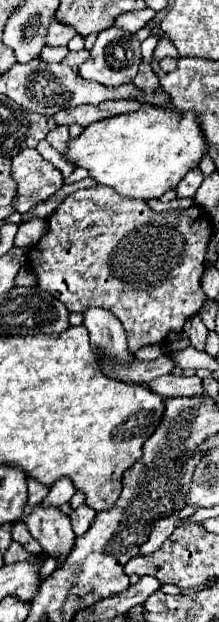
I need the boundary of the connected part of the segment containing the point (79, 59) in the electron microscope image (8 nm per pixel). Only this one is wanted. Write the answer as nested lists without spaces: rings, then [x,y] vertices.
[[[88,50],[70,52],[70,54],[64,58],[64,64],[66,64],[66,66],[70,66],[72,70],[78,70],[78,66],[80,66],[84,60],[88,60],[88,56],[90,56],[90,52],[88,52]]]

